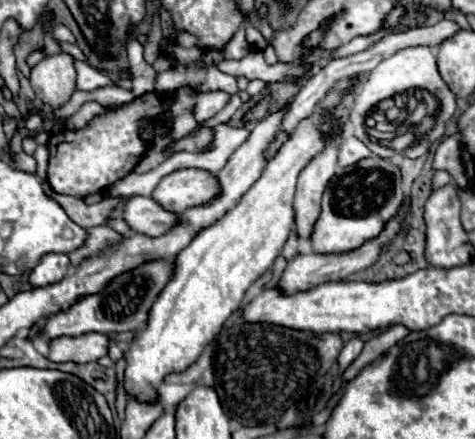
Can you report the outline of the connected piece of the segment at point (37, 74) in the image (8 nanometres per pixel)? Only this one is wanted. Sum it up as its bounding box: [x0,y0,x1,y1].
[30,53,76,111]

